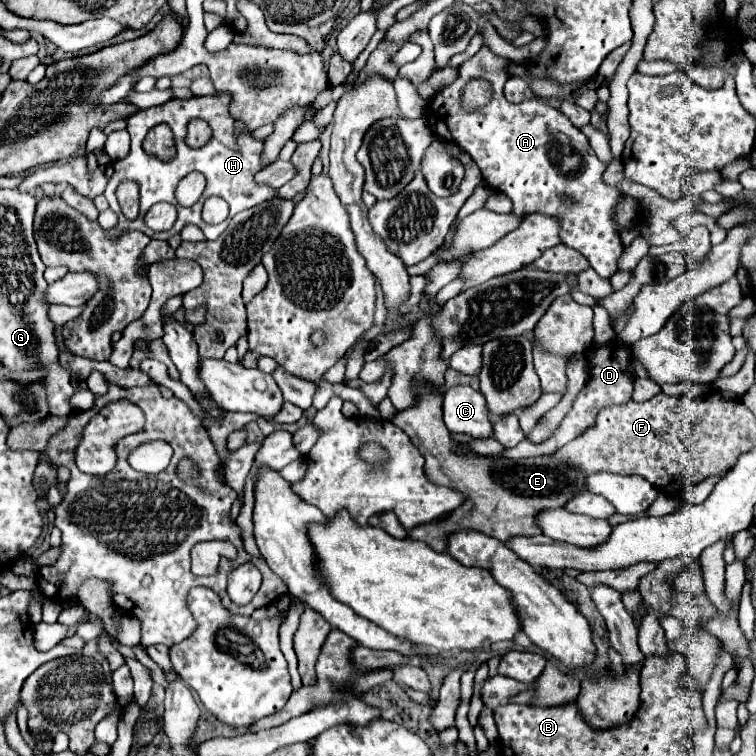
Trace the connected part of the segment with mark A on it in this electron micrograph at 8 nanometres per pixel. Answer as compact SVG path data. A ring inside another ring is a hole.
M482 45L474 57L460 65L456 81L430 99L426 107L428 125L434 135L456 143L476 161L484 181L512 199L514 215L536 211L556 215L562 223L562 243L580 251L600 277L610 279L616 273L618 259L624 251L612 221L612 209L620 199L620 193L602 183L606 165L592 153L586 135L576 129L556 107L552 107L548 99L530 97L522 103L506 101L502 87L510 79L508 65L510 59L504 59L492 53L488 45ZM470 77L488 79L494 95L492 101L480 111L464 113L464 117L460 117L456 103L460 99L462 85Z

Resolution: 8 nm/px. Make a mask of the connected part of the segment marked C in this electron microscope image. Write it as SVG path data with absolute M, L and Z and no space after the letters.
M454 385L444 393L444 423L452 433L468 433L476 439L492 435L486 399L470 385Z

